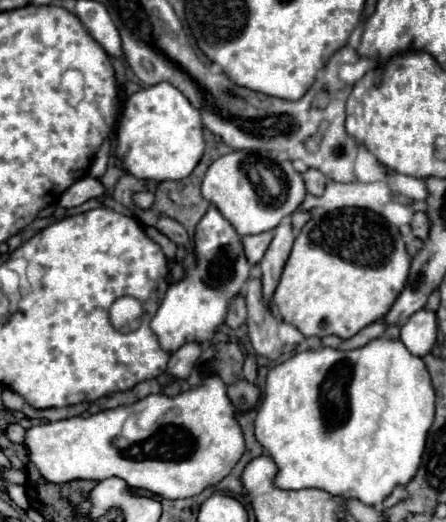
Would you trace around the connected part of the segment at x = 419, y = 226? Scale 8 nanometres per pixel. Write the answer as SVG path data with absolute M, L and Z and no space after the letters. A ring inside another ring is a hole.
M414 212L414 218L412 218L412 222L410 222L410 228L412 228L412 234L414 234L416 238L426 240L426 234L428 234L428 228L430 228L426 214L424 214L424 212Z

